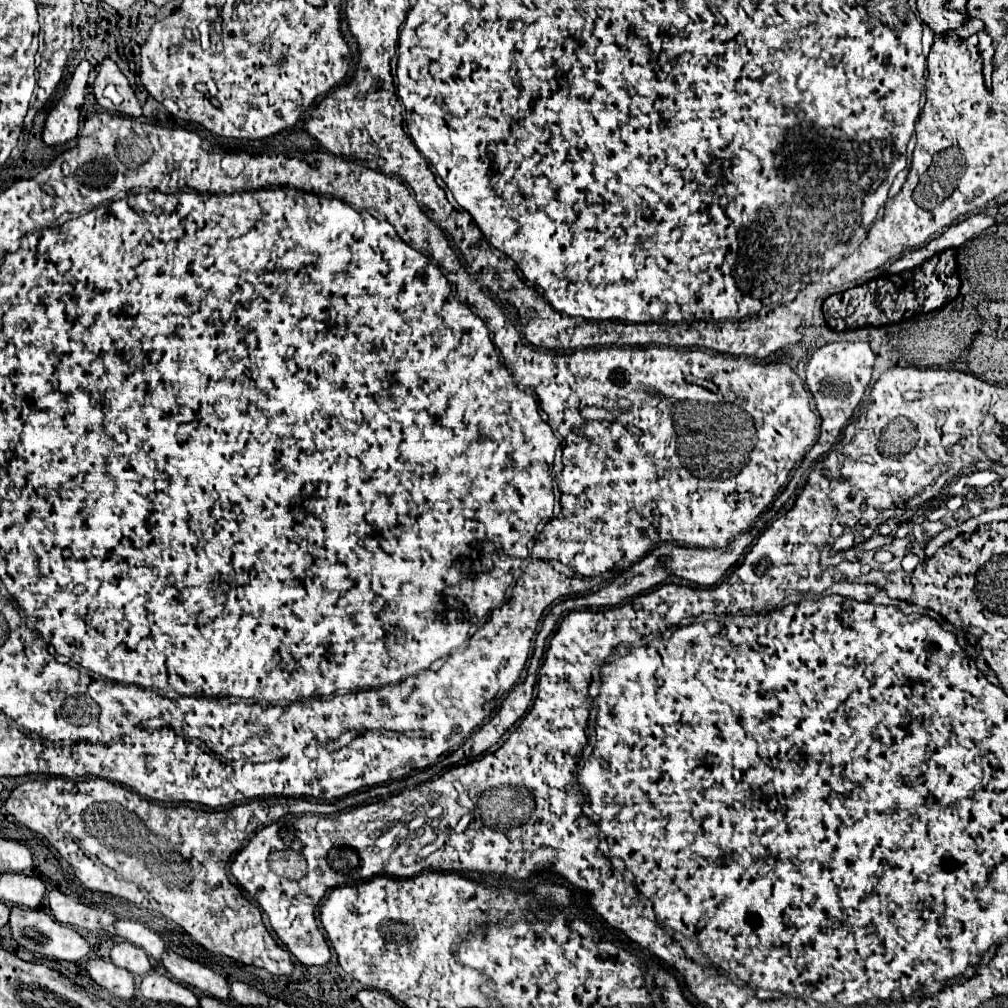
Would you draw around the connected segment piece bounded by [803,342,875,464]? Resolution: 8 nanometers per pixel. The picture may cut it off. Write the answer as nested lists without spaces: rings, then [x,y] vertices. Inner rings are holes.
[[[831,342],[813,352],[807,364],[807,386],[815,398],[821,416],[821,434],[817,444],[803,458],[803,464],[813,464],[815,460],[821,460],[835,446],[841,436],[841,430],[847,426],[849,418],[853,416],[853,410],[863,398],[863,392],[871,380],[873,362],[875,356],[865,342]]]

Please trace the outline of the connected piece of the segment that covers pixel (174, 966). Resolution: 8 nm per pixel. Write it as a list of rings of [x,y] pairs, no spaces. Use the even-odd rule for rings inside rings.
[[[165,952],[163,954],[163,966],[167,968],[167,972],[187,984],[187,986],[193,986],[197,990],[201,990],[203,994],[207,996],[213,996],[213,998],[219,998],[219,1000],[227,1000],[229,998],[229,984],[223,976],[215,974],[213,970],[205,968],[203,964],[199,962],[193,962],[193,960],[187,960],[175,952]]]

